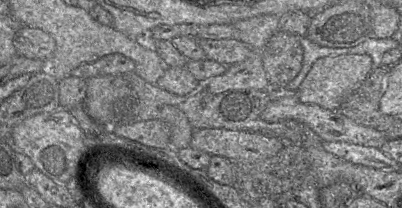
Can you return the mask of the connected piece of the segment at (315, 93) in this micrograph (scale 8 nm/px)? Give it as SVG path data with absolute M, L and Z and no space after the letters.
M367 54L327 56L316 60L296 91L302 103L316 104L324 109L337 111L346 97L355 90L373 69Z

